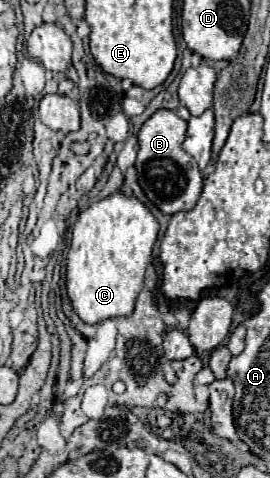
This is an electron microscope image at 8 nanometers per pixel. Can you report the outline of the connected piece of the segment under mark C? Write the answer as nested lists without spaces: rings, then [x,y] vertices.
[[[113,192],[79,212],[67,252],[67,294],[83,322],[95,324],[133,312],[157,234],[159,222],[149,206],[123,192]]]

